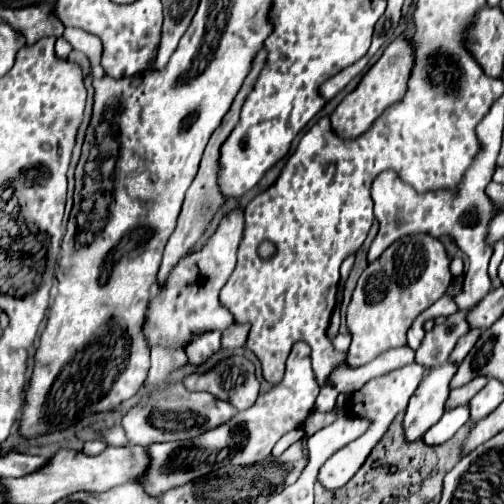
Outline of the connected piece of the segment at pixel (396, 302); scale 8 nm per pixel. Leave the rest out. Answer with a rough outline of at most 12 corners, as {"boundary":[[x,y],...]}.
{"boundary":[[404,236],[362,272],[346,362],[406,346],[452,280],[442,242]]}

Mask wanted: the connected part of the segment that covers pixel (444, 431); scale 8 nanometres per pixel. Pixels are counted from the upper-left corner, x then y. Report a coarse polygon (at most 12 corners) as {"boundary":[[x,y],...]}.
{"boundary":[[468,406],[446,412],[426,434],[428,446],[450,440],[468,422]]}

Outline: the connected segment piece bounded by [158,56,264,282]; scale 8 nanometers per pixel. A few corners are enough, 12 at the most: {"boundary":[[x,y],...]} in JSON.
{"boundary":[[264,56],[238,90],[204,150],[178,226],[162,258],[160,282],[192,250],[226,202],[216,186],[218,150],[236,126]]}

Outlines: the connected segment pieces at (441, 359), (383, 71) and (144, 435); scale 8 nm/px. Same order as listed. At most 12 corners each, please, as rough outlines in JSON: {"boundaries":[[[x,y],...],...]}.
{"boundaries":[[[466,310],[426,332],[416,362],[438,368],[470,330]],[[396,38],[332,112],[356,138],[404,96],[412,48]],[[170,384],[126,412],[132,446],[192,440],[236,416]]]}

